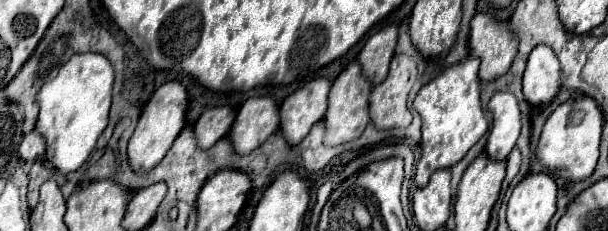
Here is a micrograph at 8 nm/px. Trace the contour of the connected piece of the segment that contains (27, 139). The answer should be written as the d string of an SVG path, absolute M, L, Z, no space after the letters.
M36 131L26 133L24 139L22 139L22 143L20 143L20 147L18 147L18 155L24 161L44 159L44 151L46 151L44 137L40 137L40 133L36 133Z

